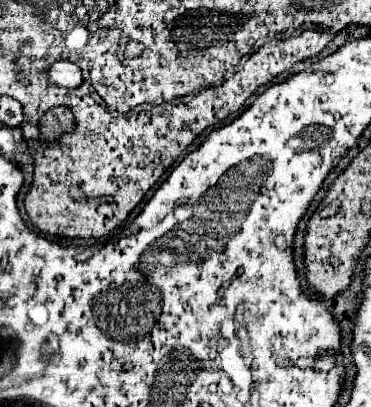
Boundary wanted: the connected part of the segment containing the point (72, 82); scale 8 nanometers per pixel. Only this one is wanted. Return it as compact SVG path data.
M56 62L48 69L48 78L52 86L76 88L82 84L82 72L72 62Z

